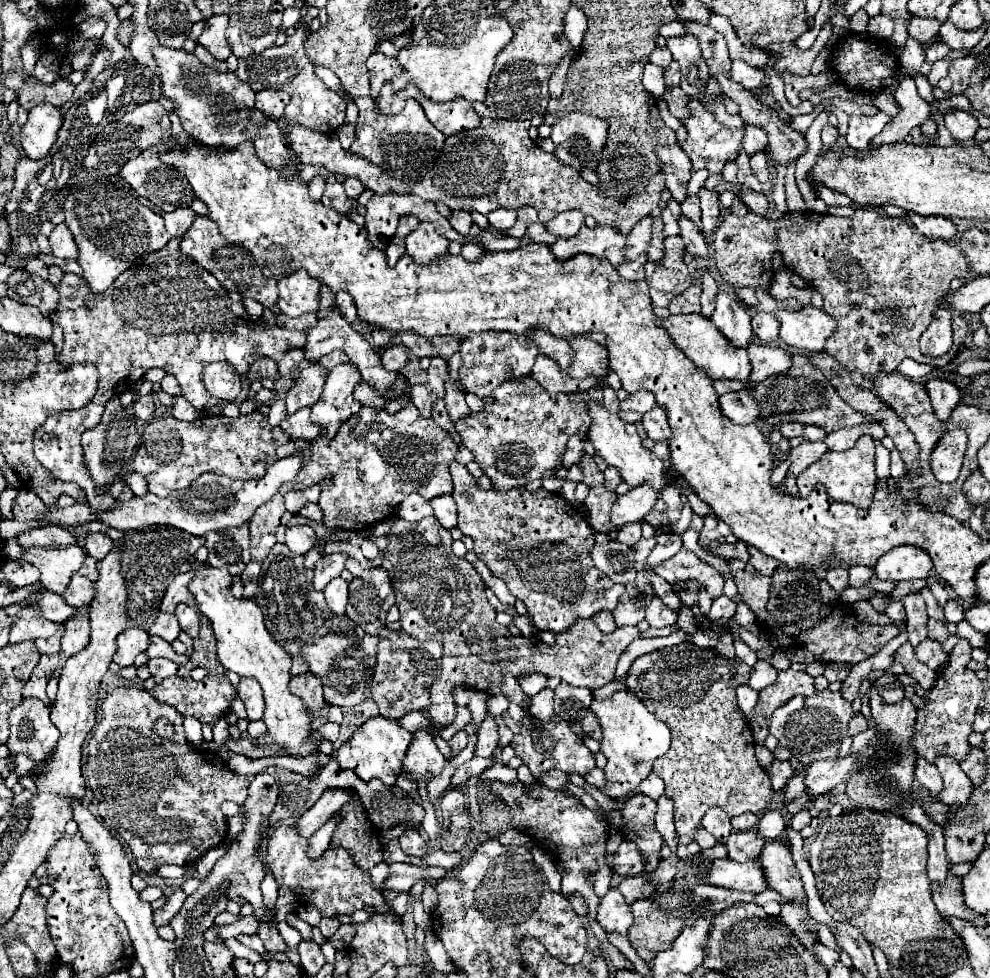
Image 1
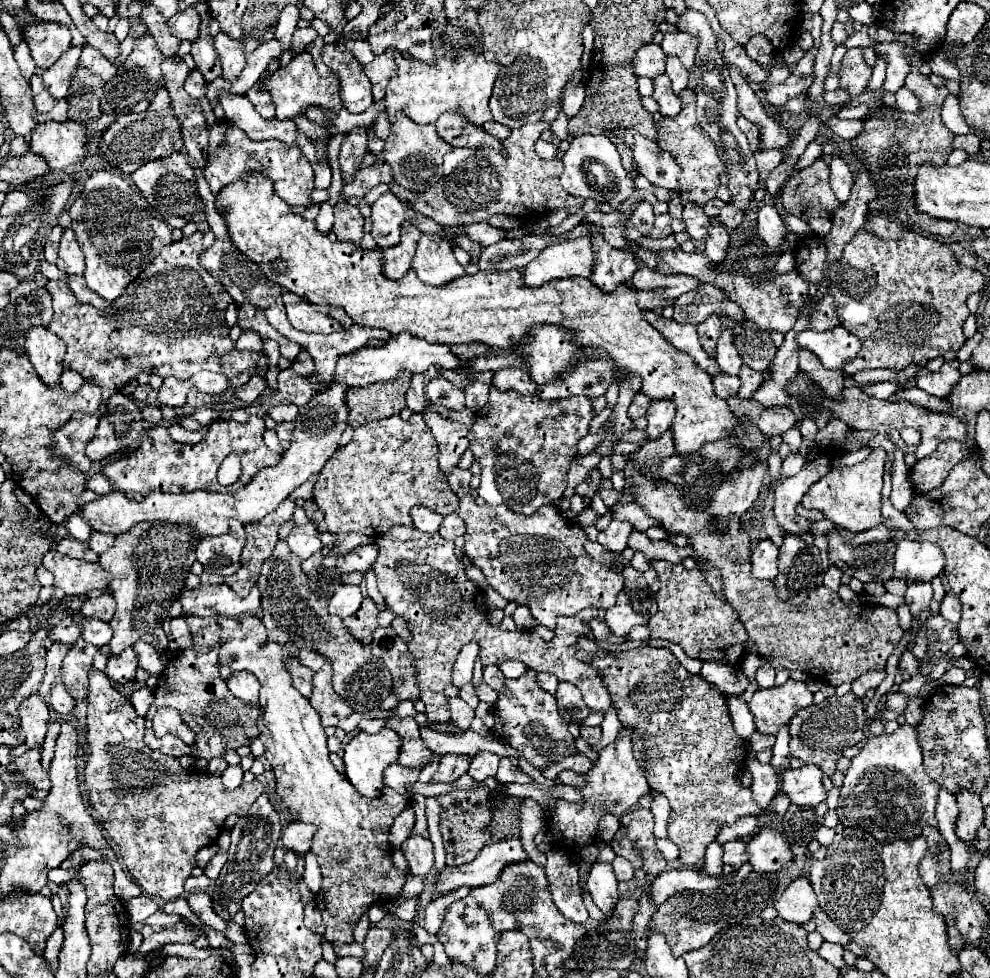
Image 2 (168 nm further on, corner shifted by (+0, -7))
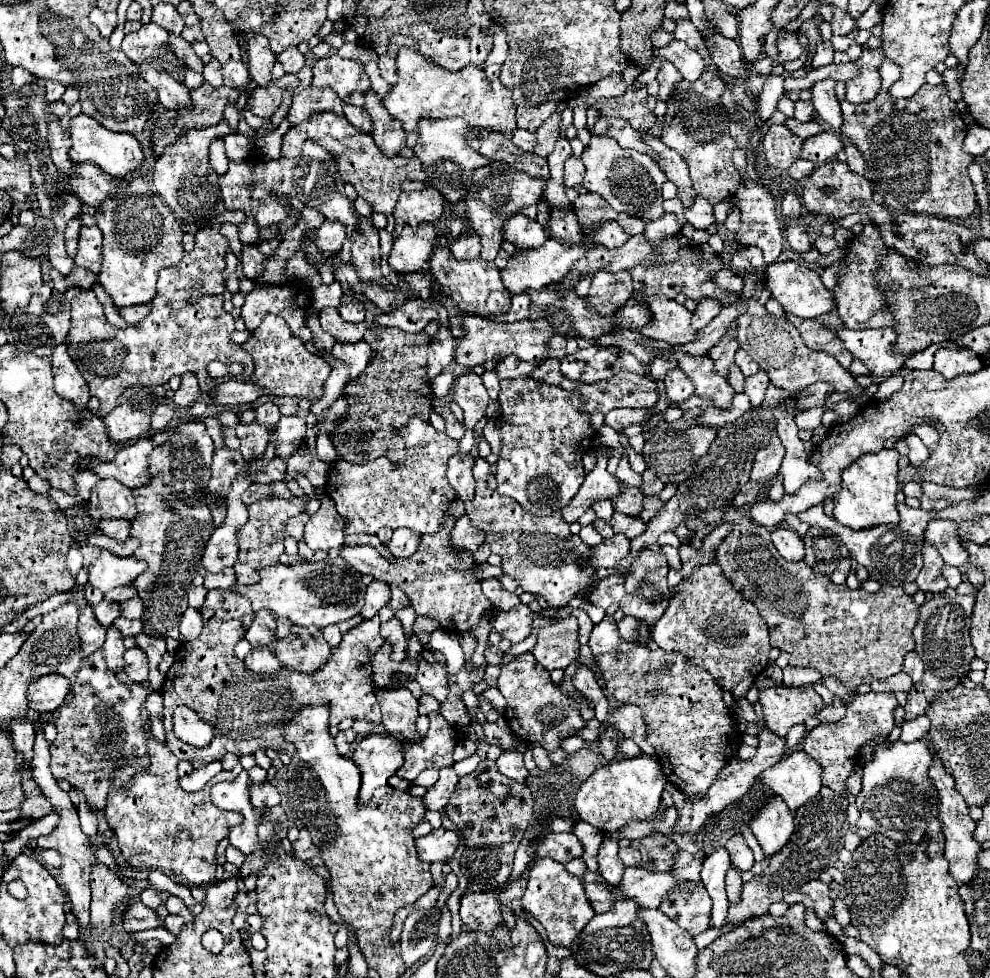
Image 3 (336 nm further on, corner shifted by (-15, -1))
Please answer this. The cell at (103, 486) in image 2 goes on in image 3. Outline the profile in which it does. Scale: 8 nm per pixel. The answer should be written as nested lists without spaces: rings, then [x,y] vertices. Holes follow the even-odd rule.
[[[83,470],[83,472],[75,474],[75,480],[77,480],[77,488],[79,488],[79,498],[87,500],[91,488],[99,482],[99,474],[95,474],[93,470]]]

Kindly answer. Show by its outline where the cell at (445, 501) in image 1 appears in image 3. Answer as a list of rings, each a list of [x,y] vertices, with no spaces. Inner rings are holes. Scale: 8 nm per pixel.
[[[461,516],[455,522],[455,528],[451,530],[451,544],[455,548],[465,548],[469,552],[475,552],[483,540],[485,540],[485,534],[475,524],[471,524],[467,516]]]

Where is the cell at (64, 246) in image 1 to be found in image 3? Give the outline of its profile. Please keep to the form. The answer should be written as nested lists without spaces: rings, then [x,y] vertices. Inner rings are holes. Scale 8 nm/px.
[[[83,226],[79,234],[79,250],[75,256],[75,266],[89,272],[99,272],[101,264],[101,242],[103,234],[97,226]]]

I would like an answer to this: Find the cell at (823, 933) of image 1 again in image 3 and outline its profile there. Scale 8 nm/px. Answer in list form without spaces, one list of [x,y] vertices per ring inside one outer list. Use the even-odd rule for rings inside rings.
[[[799,891],[789,892],[789,894],[785,894],[785,896],[783,897],[783,901],[790,905],[801,902],[804,904],[806,909],[814,912],[813,901],[807,895],[802,894]]]

